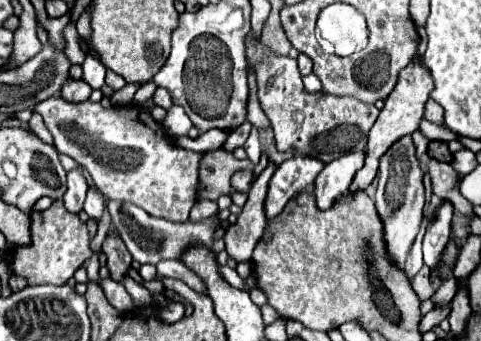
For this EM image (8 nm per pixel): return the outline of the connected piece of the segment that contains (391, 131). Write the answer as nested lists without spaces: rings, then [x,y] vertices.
[[[414,55],[412,61],[410,61],[410,65],[400,71],[400,77],[398,77],[398,83],[396,83],[392,95],[388,95],[386,105],[384,105],[384,109],[382,109],[380,115],[378,115],[378,121],[374,123],[374,127],[372,127],[370,133],[368,133],[366,163],[364,163],[364,167],[356,173],[354,181],[352,181],[352,185],[350,185],[350,191],[366,189],[366,187],[372,183],[372,179],[374,179],[374,175],[376,175],[376,171],[378,171],[378,159],[380,159],[380,155],[384,155],[384,151],[386,151],[396,139],[400,139],[402,135],[414,133],[414,131],[418,129],[418,123],[420,123],[420,119],[424,117],[424,105],[426,105],[426,101],[428,101],[428,97],[430,97],[432,87],[434,87],[432,75],[430,75],[424,59],[422,59],[420,55]]]

